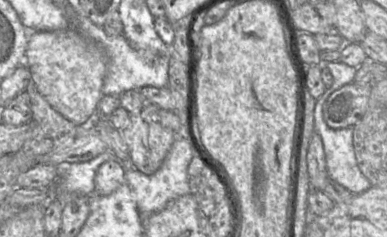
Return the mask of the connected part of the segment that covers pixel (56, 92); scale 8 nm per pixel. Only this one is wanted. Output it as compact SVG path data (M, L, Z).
M76 28L30 32L24 64L38 92L55 111L77 126L89 124L94 119L103 96L107 62L103 53Z

